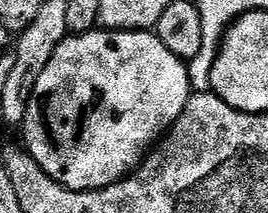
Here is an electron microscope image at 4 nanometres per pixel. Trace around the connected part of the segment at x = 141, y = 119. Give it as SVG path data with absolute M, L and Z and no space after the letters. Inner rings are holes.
M92 30L82 34L68 35L57 46L57 50L50 59L49 66L41 72L41 78L31 91L31 101L27 111L27 119L23 124L23 131L27 138L26 151L31 153L45 170L47 176L52 176L59 184L72 188L78 192L84 192L88 188L104 188L106 184L116 184L124 176L134 173L141 161L146 157L149 149L177 122L177 118L185 110L187 99L193 95L189 68L184 61L178 60L166 46L159 41L154 31L144 30L141 32L112 32L110 30Z

